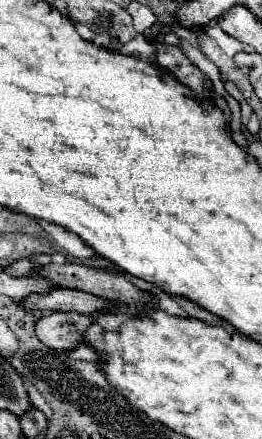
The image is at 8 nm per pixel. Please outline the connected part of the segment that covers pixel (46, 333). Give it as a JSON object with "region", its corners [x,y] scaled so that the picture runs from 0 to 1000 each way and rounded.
{"region":[[[179,713],[134,736],[134,759],[156,781],[202,795],[263,800],[317,777],[324,749],[347,740],[340,718],[309,713]]]}

